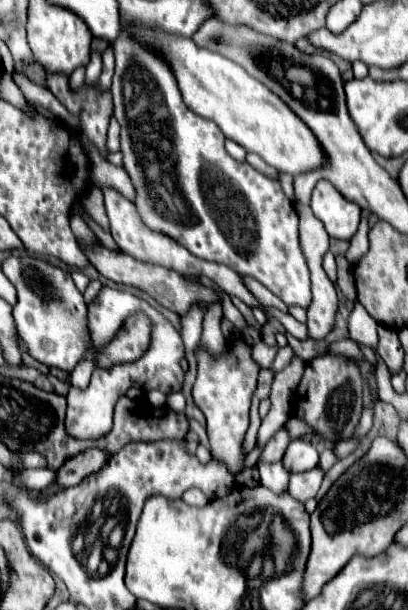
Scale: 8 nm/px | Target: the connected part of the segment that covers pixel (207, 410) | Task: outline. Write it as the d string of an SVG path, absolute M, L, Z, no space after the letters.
M242 339L228 343L226 351L220 357L212 357L206 351L198 351L198 377L196 377L192 395L208 421L212 459L224 463L232 477L246 471L246 465L244 465L246 453L242 443L250 425L250 417L248 417L250 399L256 389L258 371L260 371L258 365L250 357L250 347Z

